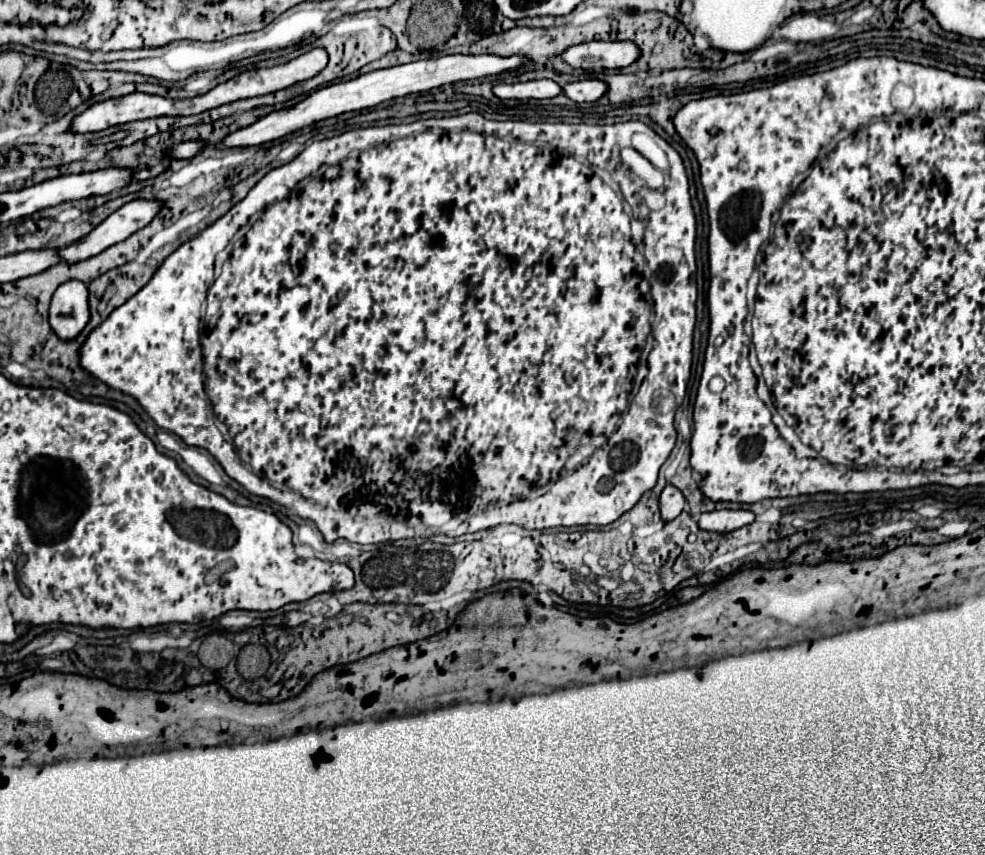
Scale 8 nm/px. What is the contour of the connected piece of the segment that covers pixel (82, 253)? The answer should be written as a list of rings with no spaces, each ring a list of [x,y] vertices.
[[[134,200],[124,204],[114,214],[110,214],[102,224],[98,224],[88,236],[60,248],[58,250],[60,260],[68,264],[76,264],[100,254],[112,244],[126,240],[136,230],[144,228],[158,214],[160,206],[162,206],[160,202],[152,202],[152,200]]]

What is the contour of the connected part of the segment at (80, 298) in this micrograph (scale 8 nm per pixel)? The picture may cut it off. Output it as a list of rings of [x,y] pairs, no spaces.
[[[80,280],[60,284],[50,304],[50,326],[62,340],[74,340],[90,322],[88,288]]]

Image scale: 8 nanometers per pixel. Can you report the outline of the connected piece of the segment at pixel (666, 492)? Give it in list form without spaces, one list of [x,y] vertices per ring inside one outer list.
[[[666,486],[660,494],[660,514],[662,514],[662,522],[670,522],[674,520],[686,506],[686,500],[682,496],[682,492],[674,486]]]

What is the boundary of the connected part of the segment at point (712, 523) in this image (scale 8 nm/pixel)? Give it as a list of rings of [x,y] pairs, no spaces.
[[[716,510],[716,512],[706,512],[700,516],[698,526],[706,532],[734,532],[738,528],[748,526],[754,522],[754,514],[750,510]]]

